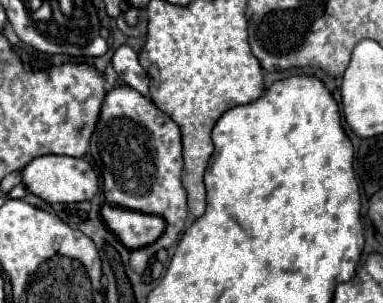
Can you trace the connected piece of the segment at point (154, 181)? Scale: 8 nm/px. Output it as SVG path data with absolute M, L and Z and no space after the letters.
M129 85L113 87L103 99L97 129L91 137L91 157L103 175L105 203L159 215L167 223L165 243L131 253L129 265L141 275L159 249L167 249L177 241L189 213L187 191L181 185L183 155L179 127L167 113L157 109L153 101L145 99Z

